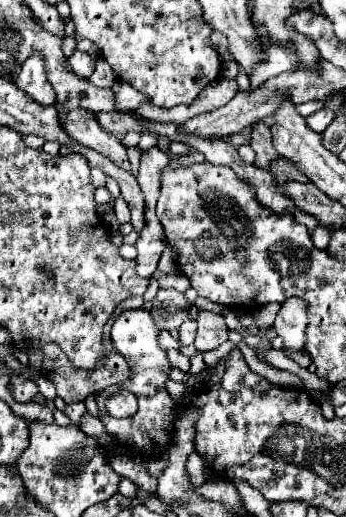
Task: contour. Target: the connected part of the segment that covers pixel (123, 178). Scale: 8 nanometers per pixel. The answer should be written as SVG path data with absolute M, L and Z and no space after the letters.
M73 144L71 150L83 154L83 156L89 160L91 166L103 168L107 176L111 176L111 178L115 178L115 180L119 182L121 194L123 194L125 202L129 204L129 210L131 210L131 224L133 224L133 228L135 228L137 232L141 232L141 230L143 230L143 224L145 224L145 220L143 220L143 218L145 218L145 196L143 196L143 190L141 190L139 184L137 184L137 178L131 176L129 172L117 168L115 164L111 164L111 160L105 160L103 156L99 156L95 150L91 150L91 148L87 148L87 146Z

